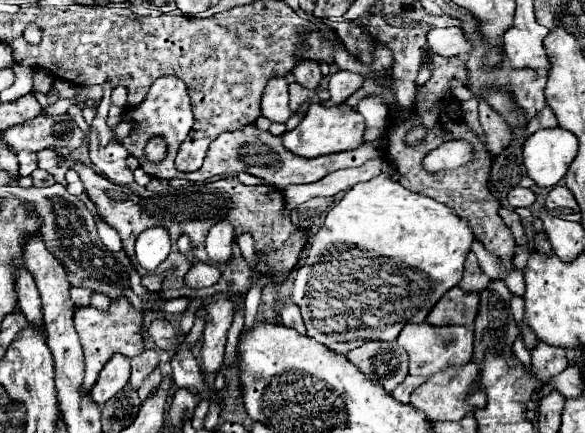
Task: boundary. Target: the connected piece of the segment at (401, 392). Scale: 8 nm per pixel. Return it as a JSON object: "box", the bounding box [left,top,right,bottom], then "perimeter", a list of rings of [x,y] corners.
{"box":[392,376,426,404],"perimeter":[[[406,376],[406,380],[392,392],[392,396],[396,400],[400,400],[402,404],[408,404],[410,402],[410,394],[414,392],[414,388],[422,386],[424,382],[426,382],[426,378],[422,378],[422,376]]]}

